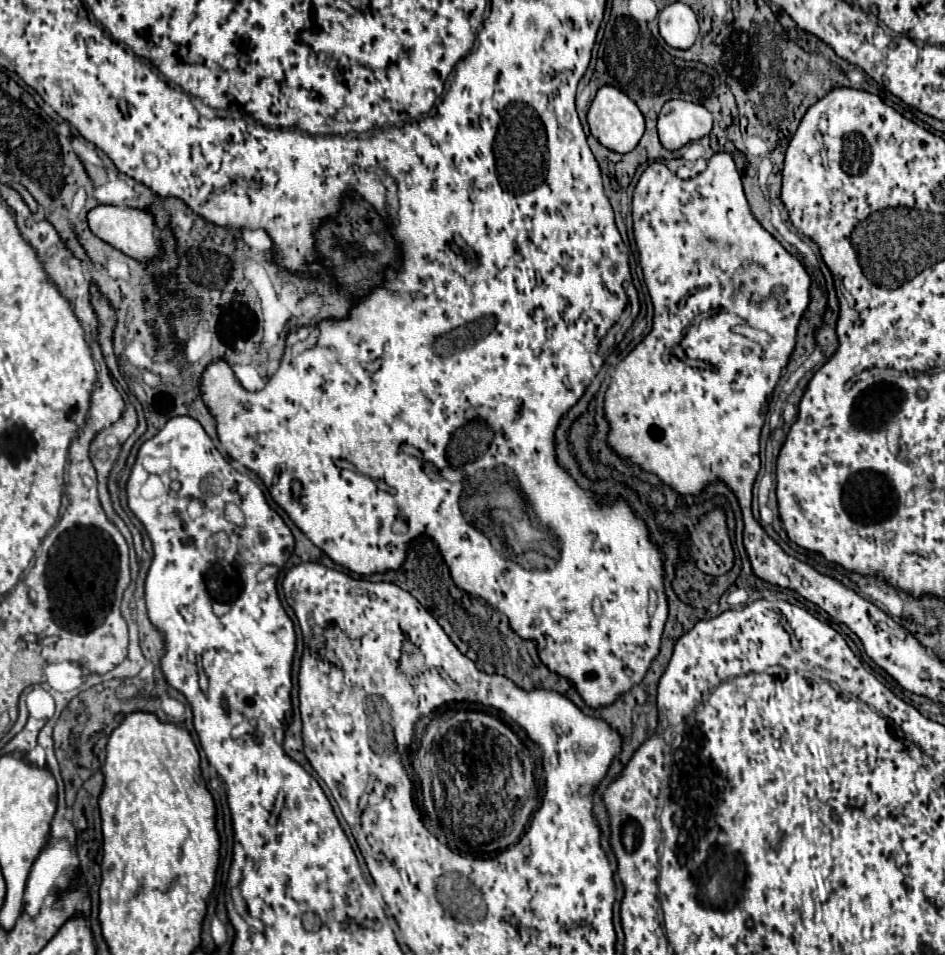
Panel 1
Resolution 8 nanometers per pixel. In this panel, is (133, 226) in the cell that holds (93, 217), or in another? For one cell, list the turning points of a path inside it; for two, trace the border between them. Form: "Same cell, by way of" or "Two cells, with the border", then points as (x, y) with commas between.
Same cell, by way of (113, 216)

